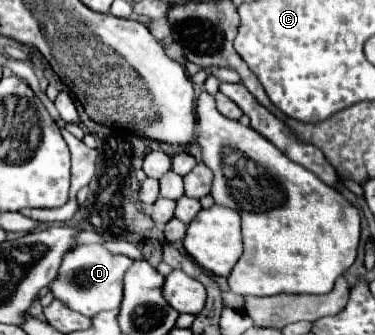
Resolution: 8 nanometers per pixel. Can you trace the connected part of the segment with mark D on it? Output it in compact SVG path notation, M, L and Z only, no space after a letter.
M78 244L68 250L62 258L56 280L48 286L56 300L64 302L70 310L94 318L104 310L116 310L122 302L122 276L132 264L128 256L118 256L108 252L100 244Z

